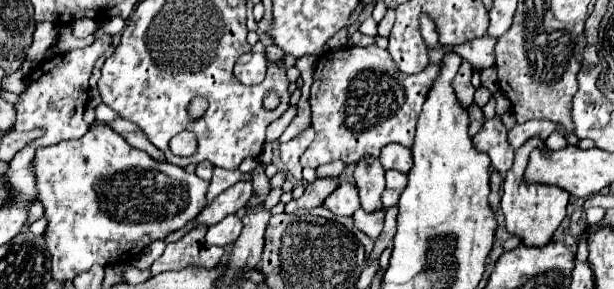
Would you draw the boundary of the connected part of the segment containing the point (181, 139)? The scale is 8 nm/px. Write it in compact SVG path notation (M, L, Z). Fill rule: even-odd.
M185 130L174 136L169 146L177 156L191 156L197 149L197 139L192 132Z

